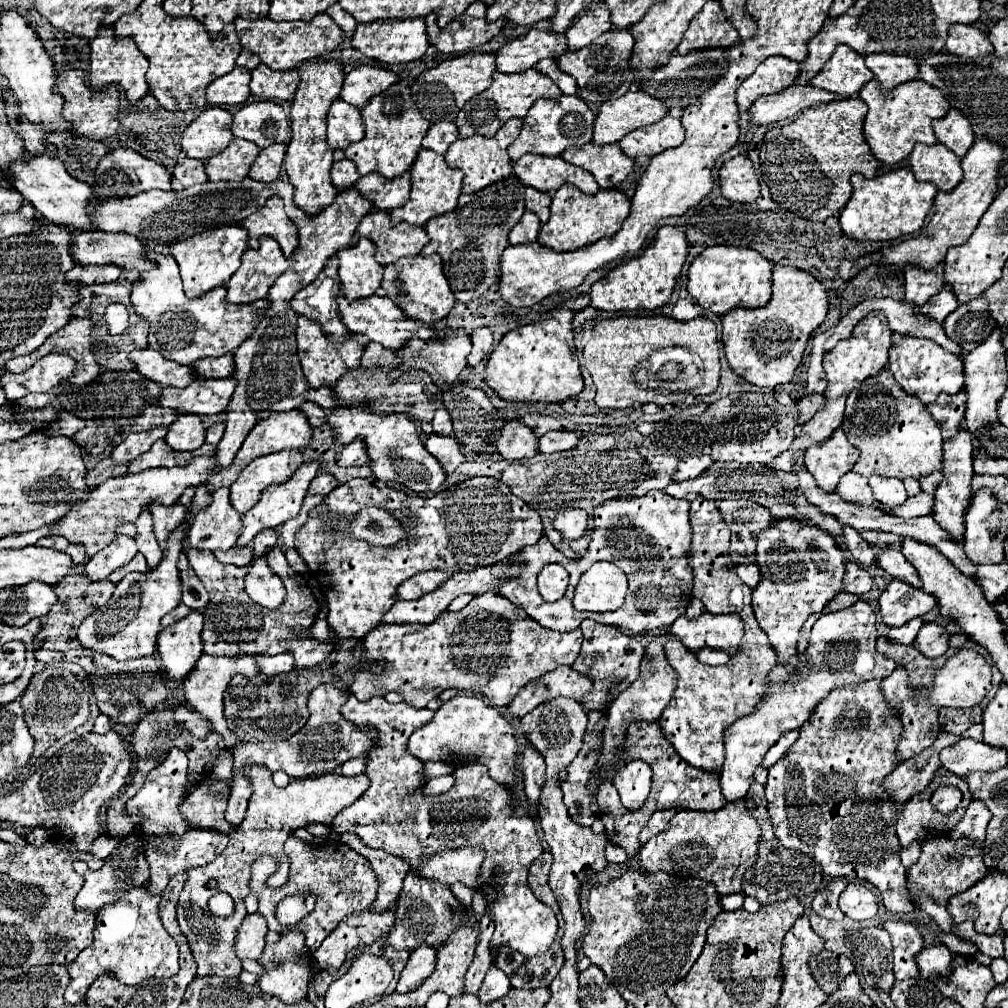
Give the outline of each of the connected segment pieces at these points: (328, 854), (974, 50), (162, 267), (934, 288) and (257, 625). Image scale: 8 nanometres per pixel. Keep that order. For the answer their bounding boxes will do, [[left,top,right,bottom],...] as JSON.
[[256,836,378,952],[946,24,992,62],[132,250,270,366],[904,266,944,306],[182,542,334,668]]

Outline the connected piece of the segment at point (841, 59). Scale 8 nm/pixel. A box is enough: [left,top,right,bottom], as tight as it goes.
[810,46,874,98]

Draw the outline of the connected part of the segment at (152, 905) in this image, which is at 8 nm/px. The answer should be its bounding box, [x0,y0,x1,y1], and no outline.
[64,888,178,1004]

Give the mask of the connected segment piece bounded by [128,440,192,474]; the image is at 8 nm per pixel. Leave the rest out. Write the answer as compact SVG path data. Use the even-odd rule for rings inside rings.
M156 440L154 446L144 452L142 456L134 458L128 464L128 472L130 474L138 474L146 468L156 468L156 466L164 466L164 468L172 468L172 466L186 466L190 464L192 454L182 454L182 452L174 452L170 450L170 446L166 446L164 440Z

